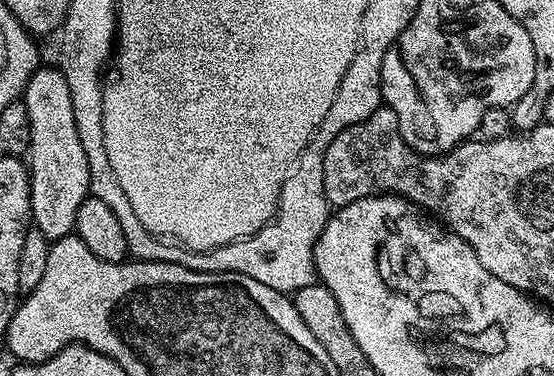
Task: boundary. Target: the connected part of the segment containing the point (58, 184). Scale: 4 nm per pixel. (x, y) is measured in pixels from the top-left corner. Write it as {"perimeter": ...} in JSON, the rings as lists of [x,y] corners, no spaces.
{"perimeter":[[[39,66],[26,82],[24,102],[30,126],[28,144],[28,170],[30,172],[30,214],[33,226],[45,239],[62,239],[71,234],[76,221],[76,209],[90,195],[90,170],[84,145],[80,145],[80,133],[76,133],[76,113],[72,113],[72,93],[68,93],[68,81],[57,66]]]}

